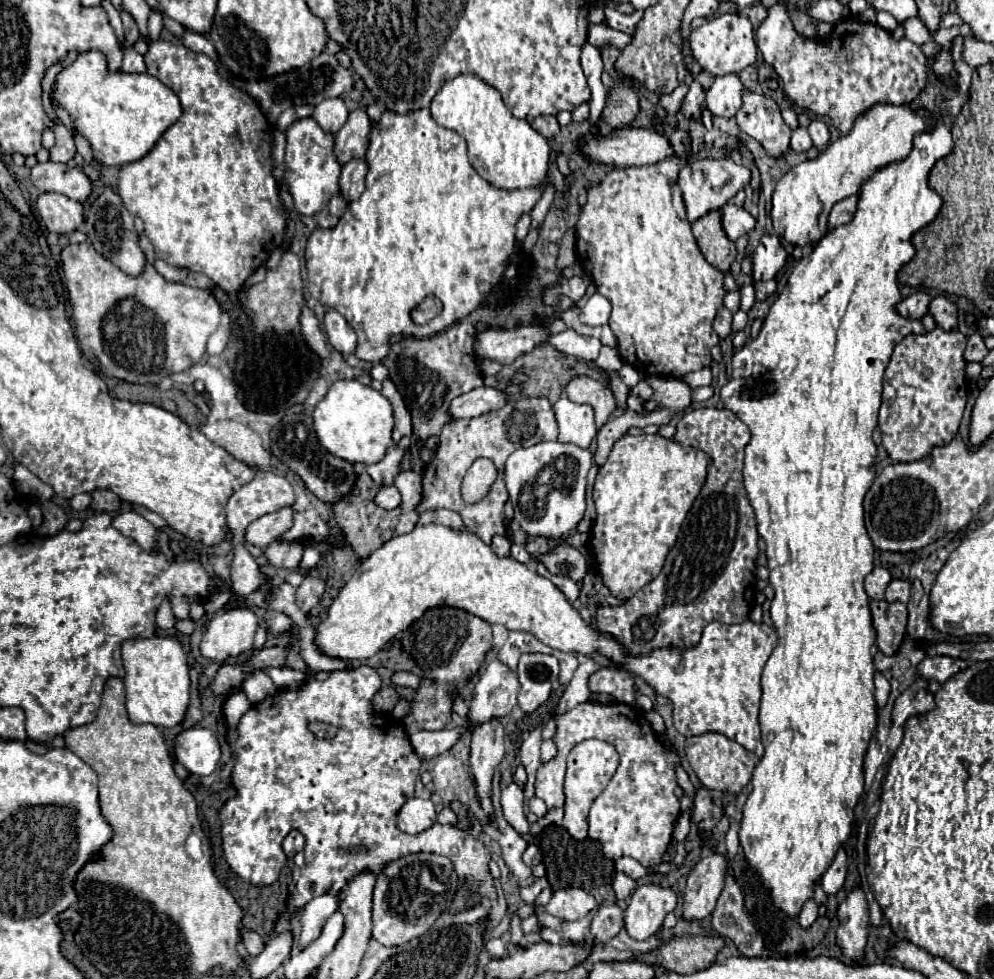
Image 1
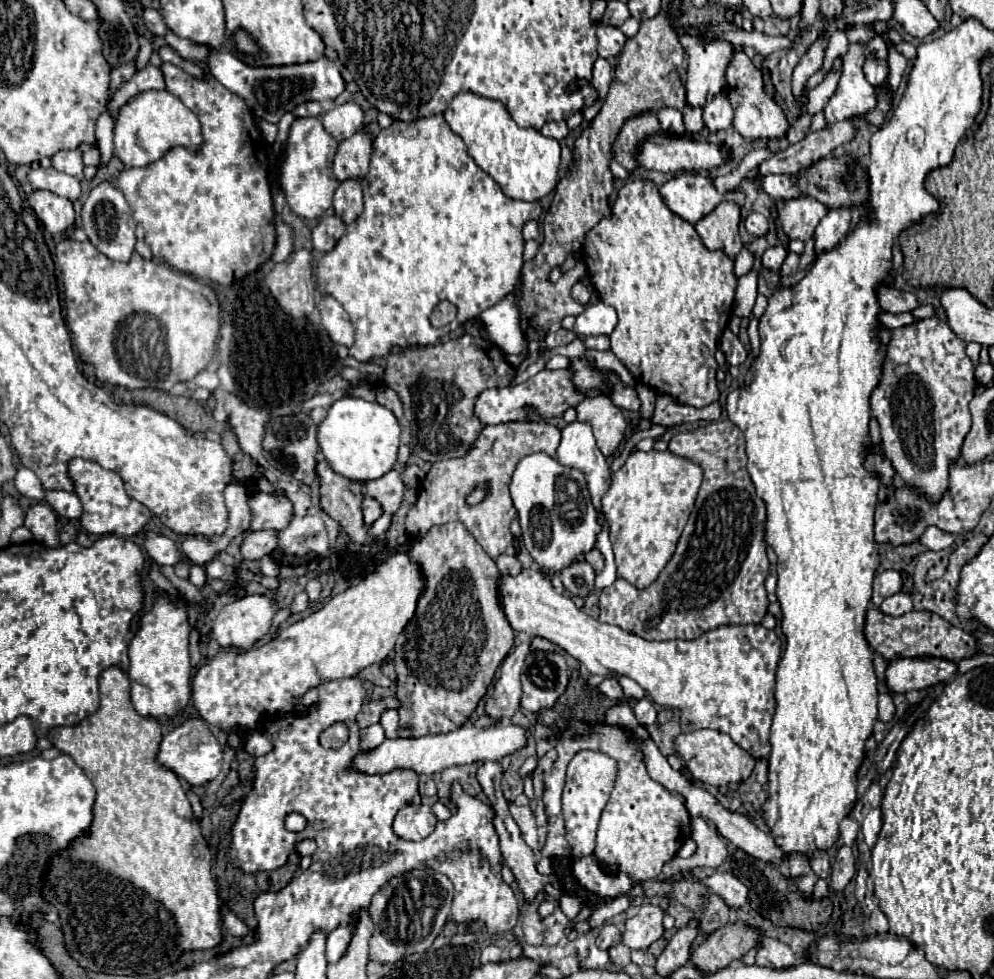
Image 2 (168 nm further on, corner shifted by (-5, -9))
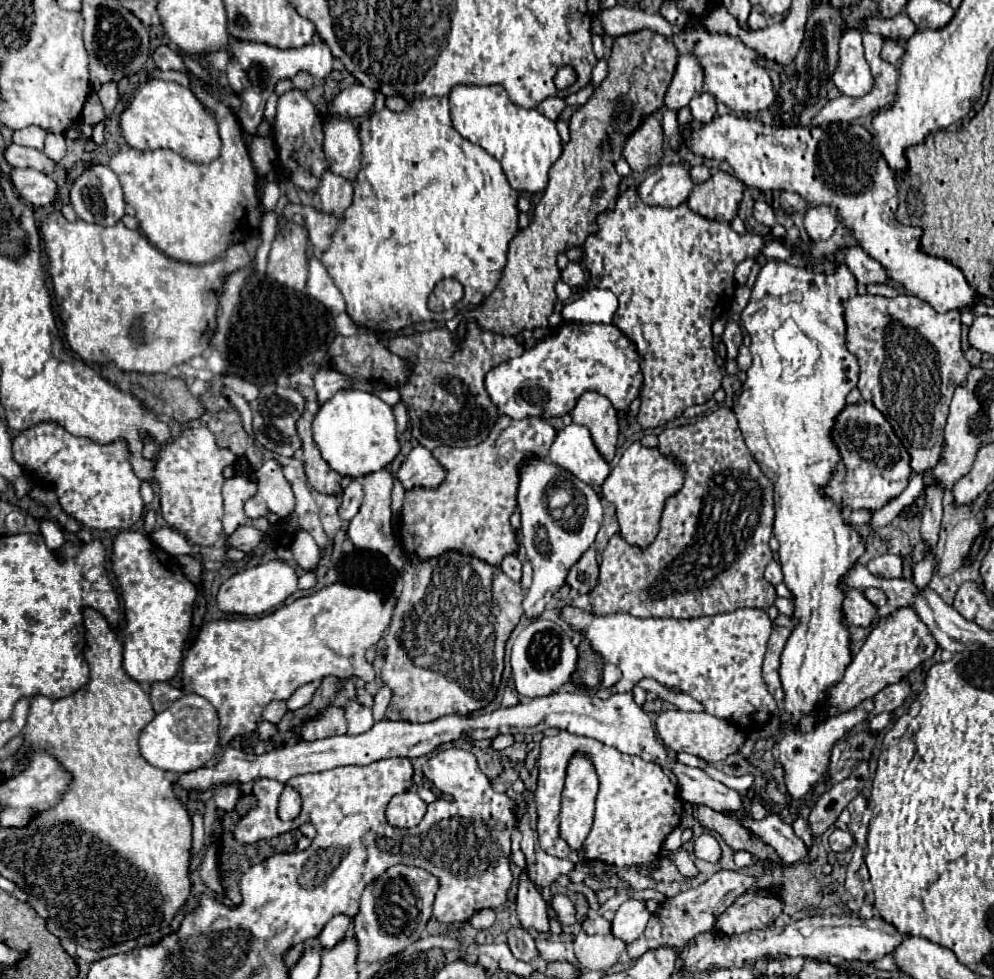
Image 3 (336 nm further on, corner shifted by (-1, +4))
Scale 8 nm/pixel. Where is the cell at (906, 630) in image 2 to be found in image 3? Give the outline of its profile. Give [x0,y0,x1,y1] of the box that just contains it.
[844,589,880,627]

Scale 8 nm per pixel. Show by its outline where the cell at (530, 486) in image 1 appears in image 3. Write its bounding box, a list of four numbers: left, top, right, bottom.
[518,455,602,621]

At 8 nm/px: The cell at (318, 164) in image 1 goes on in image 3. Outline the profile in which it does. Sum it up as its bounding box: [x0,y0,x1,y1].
[274,91,328,193]

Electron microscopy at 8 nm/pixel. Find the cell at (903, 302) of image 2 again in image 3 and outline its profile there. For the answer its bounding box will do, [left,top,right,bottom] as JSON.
[836,247,890,285]

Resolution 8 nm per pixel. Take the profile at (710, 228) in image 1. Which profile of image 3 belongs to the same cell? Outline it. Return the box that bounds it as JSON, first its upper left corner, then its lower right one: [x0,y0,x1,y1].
[688,171,744,223]

